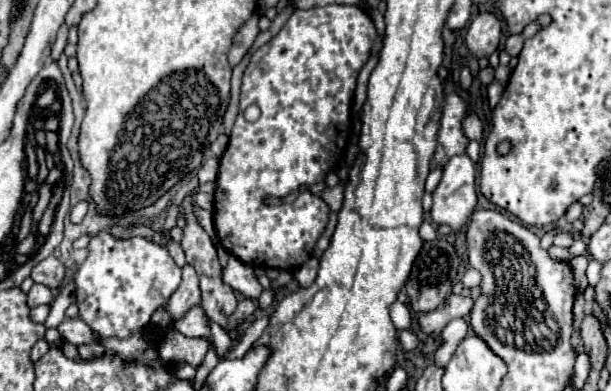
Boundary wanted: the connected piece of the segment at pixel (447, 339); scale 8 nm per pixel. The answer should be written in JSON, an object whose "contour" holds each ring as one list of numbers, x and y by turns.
{"contour":[[452,319,444,329,442,329,442,343,436,351,436,363,438,365,446,365,450,361,450,357,454,355,458,343,466,337,470,325,464,319]]}

